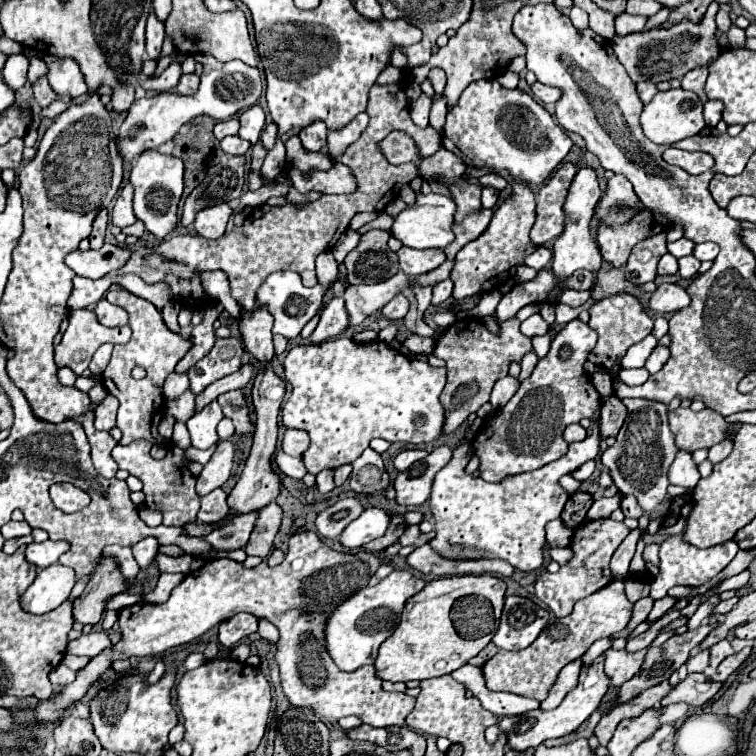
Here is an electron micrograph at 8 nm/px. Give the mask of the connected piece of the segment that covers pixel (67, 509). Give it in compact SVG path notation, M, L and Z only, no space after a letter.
M56 483L50 487L52 503L62 509L64 513L74 513L88 505L88 493L74 487L72 483Z

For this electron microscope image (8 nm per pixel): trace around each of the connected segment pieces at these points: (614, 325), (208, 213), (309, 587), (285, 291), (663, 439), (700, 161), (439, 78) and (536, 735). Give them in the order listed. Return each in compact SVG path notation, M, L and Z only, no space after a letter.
M626 293L612 295L612 297L596 301L588 309L588 313L590 313L588 327L598 333L598 343L592 349L592 353L590 353L588 359L594 365L604 367L606 371L610 371L624 357L624 353L628 351L630 345L634 345L634 343L642 341L646 335L650 335L652 327L654 327L652 317L646 313L646 309L640 305L640 301L634 295L626 295Z
M228 203L206 207L196 215L194 229L196 229L198 235L202 235L206 239L218 239L226 231L230 215L232 215L232 209L230 209Z
M314 531L294 533L290 537L290 551L286 553L284 561L276 567L268 567L266 561L262 561L254 569L244 569L240 563L230 561L230 559L219 558L206 561L198 571L192 571L190 575L184 577L184 581L180 585L174 587L174 591L166 603L162 603L162 605L138 603L138 605L122 609L118 613L118 625L122 631L122 639L112 649L94 657L84 669L80 669L76 681L66 685L58 697L42 703L34 711L34 715L40 723L54 723L66 713L66 709L70 705L74 705L76 701L80 701L84 697L88 687L94 681L98 681L102 677L102 673L106 673L112 667L112 659L116 659L116 657L146 657L146 655L164 653L166 649L176 647L176 645L184 645L184 643L200 637L202 633L206 633L216 623L222 623L224 619L230 619L236 613L244 611L244 613L250 613L258 619L266 619L278 627L280 637L276 644L278 653L276 653L275 658L278 661L278 667L280 667L282 689L284 689L286 697L290 699L292 707L308 707L318 717L324 717L328 721L338 721L346 715L356 715L362 719L362 723L372 725L372 727L404 725L404 717L410 713L414 697L408 697L404 693L384 691L382 681L376 677L374 669L368 665L360 667L358 671L352 671L352 673L340 671L334 665L334 661L328 657L328 653L324 653L324 613L328 613L328 609L332 609L332 605L338 605L340 601L344 601L344 597L350 597L352 593L356 593L356 589L366 587L368 579L376 573L378 567L380 567L380 557L376 553L358 551L352 555L352 553L332 551L330 547L326 547L320 541L320 537Z
M276 271L270 273L264 283L260 285L260 289L256 291L256 307L266 307L272 317L274 317L274 327L272 333L274 335L282 335L288 341L296 339L302 331L302 327L322 309L324 303L324 295L326 295L326 287L324 285L316 285L316 287L304 287L300 281L298 273L292 271Z
M622 399L622 403L628 409L628 417L616 435L616 443L600 453L600 461L612 475L614 487L624 495L634 495L638 505L652 513L666 499L666 487L670 485L668 469L678 453L668 427L668 407L652 399Z
M668 147L662 153L662 157L666 161L670 161L670 165L678 165L690 175L700 175L712 167L712 157L708 157L708 153L700 153L700 151L692 153L692 151L680 151L680 149Z
M430 69L430 75L428 75L428 79L430 79L430 83L434 85L434 91L436 91L436 95L442 95L442 91L444 91L444 85L446 85L446 73L442 71L442 69Z
M598 657L596 661L592 661L592 665L582 665L580 675L578 675L578 685L564 697L564 701L562 701L556 709L552 709L552 711L536 709L536 711L532 711L532 713L526 713L526 723L524 723L524 727L530 725L526 731L522 731L522 727L520 727L518 733L516 733L516 727L514 727L514 731L512 731L512 729L510 729L510 717L506 717L506 719L500 719L498 725L494 725L492 729L486 731L488 741L496 741L498 731L502 729L502 731L506 731L506 735L508 735L508 745L510 745L512 749L516 749L516 751L526 751L526 749L530 749L530 747L536 747L536 745L544 743L546 739L570 735L572 731L576 731L576 729L598 709L602 697L604 697L606 691L608 691L610 679L608 679L608 675L604 673L604 661L605 657Z

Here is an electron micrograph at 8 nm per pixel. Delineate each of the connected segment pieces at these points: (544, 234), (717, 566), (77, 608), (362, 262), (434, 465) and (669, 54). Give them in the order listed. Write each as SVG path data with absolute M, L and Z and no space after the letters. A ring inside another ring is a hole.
M562 163L552 177L538 189L538 215L536 223L530 231L530 239L536 245L544 245L548 241L554 241L562 229L564 229L564 211L562 203L568 191L568 185L572 183L572 177L576 175L574 163Z
M682 535L676 537L668 537L662 547L660 547L660 565L658 565L658 577L652 581L652 591L650 597L652 599L660 599L668 593L670 587L674 585L702 585L706 581L712 579L712 575L720 573L720 569L724 569L724 565L728 565L728 561L732 561L732 557L738 553L738 545L734 541L726 541L724 545L714 545L710 549L696 549L694 545L688 545L682 541Z
M102 555L102 561L90 573L90 579L82 595L74 601L74 619L78 619L84 625L100 623L108 599L128 591L130 587L132 587L130 579L126 579L118 571L116 563L110 557Z
M372 229L360 237L360 243L344 259L350 285L386 281L400 271L396 253L388 249L388 239L390 231L382 229Z
M442 445L434 449L424 461L416 461L406 471L400 471L392 487L396 489L396 503L398 505L422 505L430 497L434 475L450 461L452 449Z
M714 1L710 3L704 21L700 25L684 23L676 25L672 29L652 29L644 33L632 33L628 37L614 37L612 47L614 53L618 55L618 61L626 67L630 79L634 83L638 81L670 81L670 79L680 79L684 73L696 67L708 67L712 61L716 61L716 39L714 39L714 17L720 9L720 3Z

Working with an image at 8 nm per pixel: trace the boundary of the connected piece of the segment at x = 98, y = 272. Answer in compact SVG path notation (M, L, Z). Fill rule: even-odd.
M106 243L102 249L94 251L72 251L64 257L64 263L80 277L88 277L88 279L100 279L104 275L108 275L110 271L120 269L120 265L124 265L124 261L128 261L128 249L116 247Z

